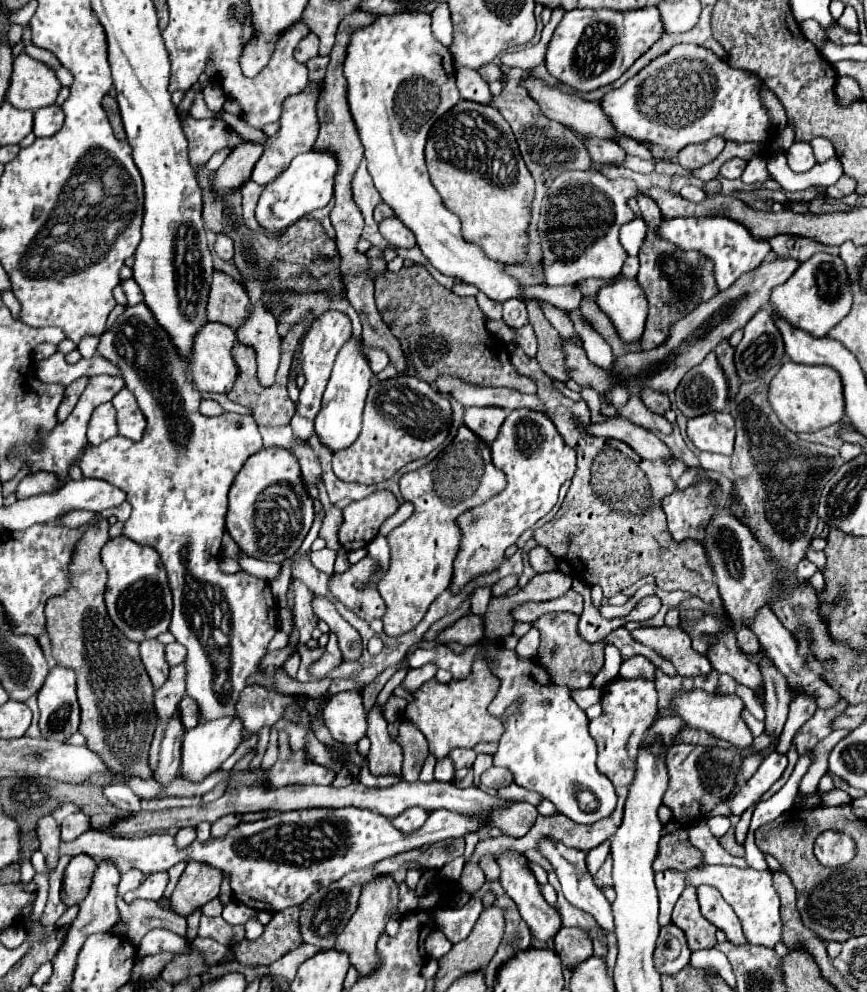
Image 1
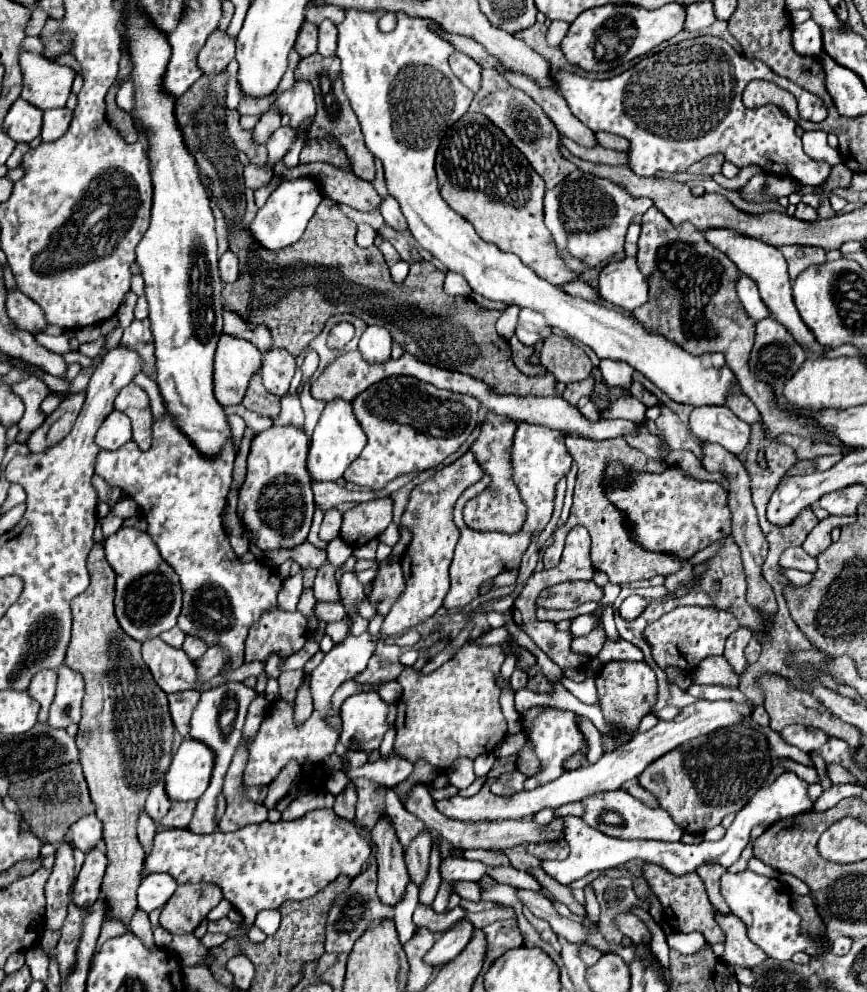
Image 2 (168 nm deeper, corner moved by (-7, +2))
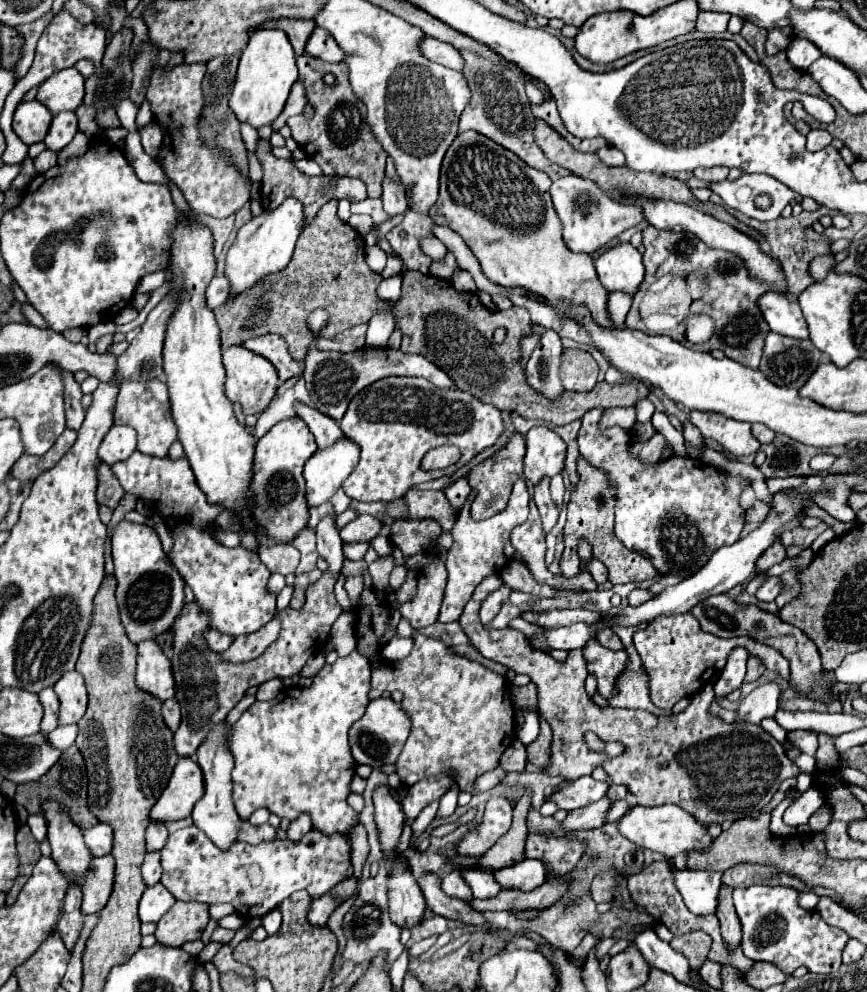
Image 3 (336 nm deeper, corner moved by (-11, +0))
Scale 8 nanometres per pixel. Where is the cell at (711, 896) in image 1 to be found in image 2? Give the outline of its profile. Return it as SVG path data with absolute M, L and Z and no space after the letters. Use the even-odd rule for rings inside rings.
M716 912L716 920L720 920L718 924L726 932L726 950L722 954L722 960L730 970L730 974L736 974L736 966L756 968L756 964L762 964L768 958L756 944L748 940L746 928L740 918L736 918L734 914L728 914L724 920L724 916Z

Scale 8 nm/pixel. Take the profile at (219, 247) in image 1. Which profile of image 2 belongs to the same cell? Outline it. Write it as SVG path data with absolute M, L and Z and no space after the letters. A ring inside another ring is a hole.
M230 250L224 252L224 256L218 262L218 268L220 268L220 280L224 284L236 282L236 278L238 278L238 258Z

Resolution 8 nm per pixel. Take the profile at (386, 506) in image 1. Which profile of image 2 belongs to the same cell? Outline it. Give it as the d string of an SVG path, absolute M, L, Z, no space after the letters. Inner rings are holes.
M376 498L372 502L358 504L344 514L340 538L352 548L378 538L392 522L392 498Z

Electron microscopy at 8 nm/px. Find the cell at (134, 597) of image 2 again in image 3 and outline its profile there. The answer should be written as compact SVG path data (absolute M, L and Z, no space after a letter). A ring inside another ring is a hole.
M122 520L112 532L112 558L118 580L118 610L130 642L152 640L170 630L184 606L184 580L162 550L158 534L144 524Z

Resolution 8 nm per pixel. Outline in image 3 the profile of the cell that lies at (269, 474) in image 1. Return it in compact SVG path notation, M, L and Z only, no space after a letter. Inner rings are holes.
M288 418L272 426L256 444L254 452L254 476L250 482L250 494L254 500L254 518L266 536L276 544L292 542L310 520L306 482L302 476L304 462L316 452L316 440L300 418Z

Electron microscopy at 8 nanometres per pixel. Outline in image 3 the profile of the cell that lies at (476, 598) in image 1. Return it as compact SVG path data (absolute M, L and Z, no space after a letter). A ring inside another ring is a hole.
M400 620L396 634L414 638L414 648L404 660L374 666L368 692L370 700L386 690L400 690L404 694L402 708L412 720L412 730L394 764L396 772L402 784L412 786L422 778L454 770L460 790L476 794L472 790L474 778L496 768L502 752L516 738L508 682L478 662L450 654L442 642L416 634L406 620Z

